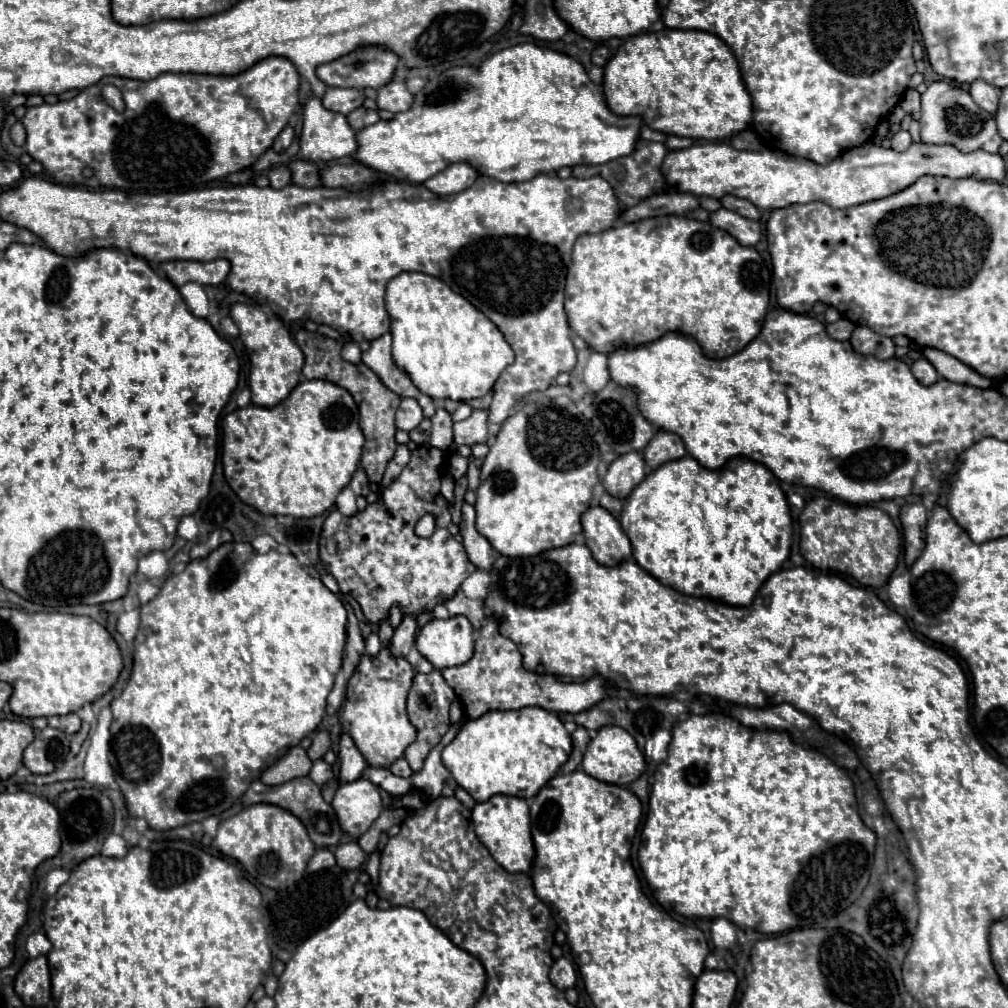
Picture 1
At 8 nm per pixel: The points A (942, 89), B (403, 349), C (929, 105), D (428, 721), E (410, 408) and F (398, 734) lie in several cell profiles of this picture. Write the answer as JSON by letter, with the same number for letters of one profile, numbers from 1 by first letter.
{"A":1,"B":2,"C":1,"D":3,"E":4,"F":5}

